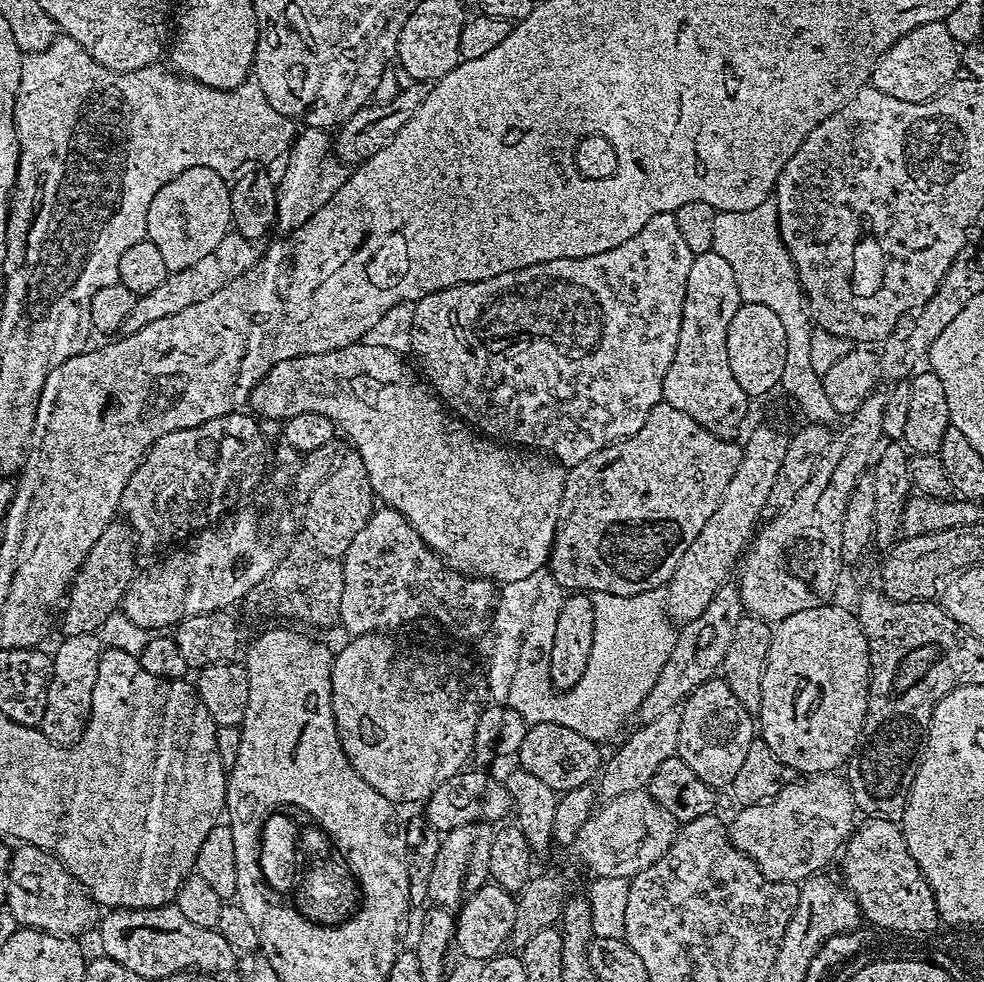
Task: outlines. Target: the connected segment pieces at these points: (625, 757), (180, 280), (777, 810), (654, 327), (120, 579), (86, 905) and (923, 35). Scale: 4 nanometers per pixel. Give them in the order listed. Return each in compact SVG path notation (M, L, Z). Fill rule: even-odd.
M680 708L666 710L654 722L646 722L637 727L637 732L613 754L607 757L598 776L598 792L604 800L613 800L622 794L630 794L639 788L647 789L650 778L658 774L658 766L666 762L666 758L676 755L678 746L678 726L680 725Z
M230 230L224 235L222 242L218 242L218 246L214 246L214 250L210 250L210 254L206 254L206 258L198 258L198 262L194 262L194 266L169 271L166 282L162 282L157 288L150 290L150 294L136 299L134 310L130 310L130 314L126 314L126 322L122 322L119 335L134 334L138 330L142 330L142 326L150 326L150 322L159 322L162 318L170 318L170 314L178 314L178 310L187 310L197 302L210 298L210 294L222 290L222 286L226 286L226 282L234 282L234 278L244 276L246 270L250 270L250 266L254 266L260 259L260 254L261 249L253 241L242 238L234 230Z
M817 772L793 779L772 800L767 800L765 804L745 804L739 811L740 813L730 820L732 844L745 852L756 863L758 870L766 874L766 878L793 882L803 882L827 869L824 867L835 856L837 859L838 853L852 835L857 823L856 816L858 817L853 785L836 772Z
M674 212L654 214L634 238L626 238L622 246L606 250L602 254L590 254L586 258L558 258L550 262L538 262L482 282L470 282L426 294L426 298L415 301L414 326L412 327L411 355L421 360L419 371L426 377L437 396L455 415L466 424L471 424L477 432L509 446L519 446L524 450L535 450L555 458L561 465L571 466L590 458L598 450L625 440L627 436L638 434L642 422L664 398L662 382L670 362L674 362L674 350L678 346L678 334L682 330L682 306L686 302L686 278L690 278L692 251L686 246Z
M113 522L102 530L102 538L94 542L84 564L76 571L72 587L62 608L64 636L99 633L106 618L117 612L124 603L124 595L138 571L138 545L127 522ZM64 612L64 616L63 616Z
M20 844L13 851L12 865L8 871L8 898L6 906L14 914L17 925L26 928L37 928L43 932L49 932L55 936L83 937L88 924L99 925L102 919L101 905L85 890L82 882L74 876L64 863L54 853L47 852L33 844Z
M926 22L926 26L918 26L910 30L910 34L898 38L890 50L880 55L872 71L870 84L871 87L882 90L882 94L890 94L890 98L924 104L940 95L957 79L961 68L962 56L957 42L950 38L950 30L946 30L944 22Z

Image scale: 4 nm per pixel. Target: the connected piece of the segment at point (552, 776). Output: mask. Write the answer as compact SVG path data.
M554 722L534 724L527 731L520 740L519 767L546 782L546 786L553 788L557 794L573 792L578 786L592 784L597 779L602 768L601 745L597 741L586 738L578 730L570 730L570 726Z

